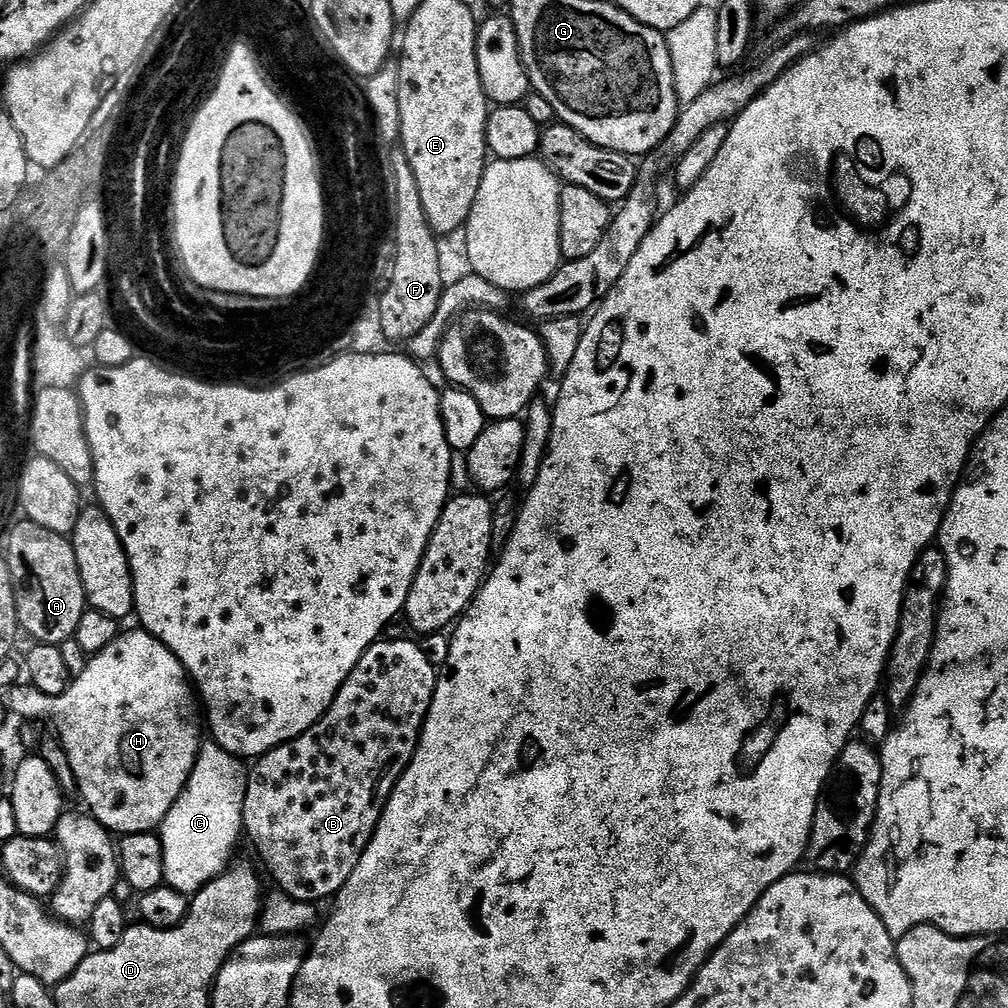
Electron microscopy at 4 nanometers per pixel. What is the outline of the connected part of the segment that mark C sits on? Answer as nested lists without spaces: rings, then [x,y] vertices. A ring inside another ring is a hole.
[[[215,742],[201,743],[200,753],[192,767],[190,778],[186,782],[186,786],[182,790],[182,794],[178,794],[178,802],[174,802],[174,806],[170,806],[170,814],[166,814],[166,818],[160,824],[158,835],[160,837],[160,846],[162,848],[162,862],[164,863],[164,884],[167,887],[178,890],[183,896],[189,898],[196,895],[200,889],[204,888],[214,878],[218,878],[223,872],[228,871],[230,865],[233,863],[232,855],[236,852],[236,847],[240,844],[240,836],[242,840],[242,833],[244,832],[244,786],[246,783],[246,768],[237,757],[230,755],[222,745]]]

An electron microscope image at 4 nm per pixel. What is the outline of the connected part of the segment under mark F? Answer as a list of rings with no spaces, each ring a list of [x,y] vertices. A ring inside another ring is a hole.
[[[403,151],[393,153],[393,174],[390,177],[396,193],[400,197],[399,213],[399,259],[396,260],[396,272],[387,278],[388,289],[379,293],[381,324],[385,336],[390,342],[407,342],[419,334],[438,308],[440,293],[445,289],[439,273],[438,237],[426,222],[426,214],[422,210],[422,198],[418,198],[418,182],[414,182],[414,174],[408,165]]]

